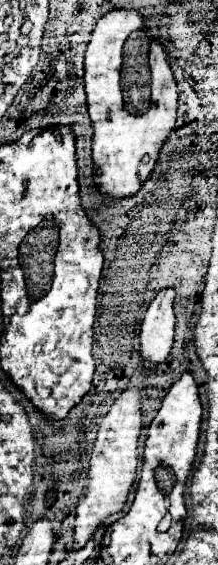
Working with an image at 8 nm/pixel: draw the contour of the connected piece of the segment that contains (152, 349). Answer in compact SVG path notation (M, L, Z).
M159 289L149 303L145 319L141 323L141 357L147 369L163 363L173 345L175 333L175 289Z

